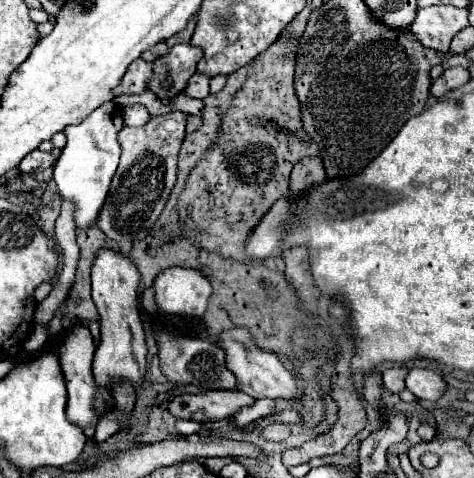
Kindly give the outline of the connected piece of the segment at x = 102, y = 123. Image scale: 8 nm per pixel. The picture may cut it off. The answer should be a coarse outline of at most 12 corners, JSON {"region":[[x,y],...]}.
{"region":[[110,101],[64,129],[58,199],[90,229],[118,167],[122,109]]}

